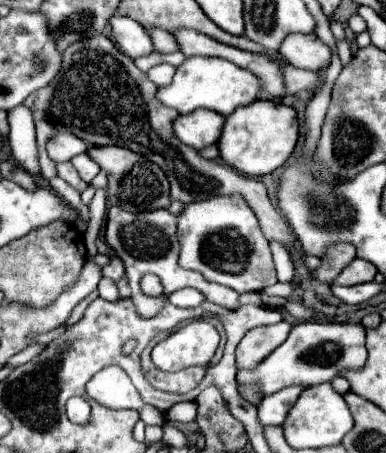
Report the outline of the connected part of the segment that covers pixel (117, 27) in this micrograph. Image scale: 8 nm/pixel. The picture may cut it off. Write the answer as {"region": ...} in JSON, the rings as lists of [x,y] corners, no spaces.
{"region":[[[112,16],[110,20],[110,28],[112,28],[112,38],[118,44],[118,48],[130,56],[130,58],[138,58],[138,56],[146,56],[154,50],[144,26],[128,16]]]}

